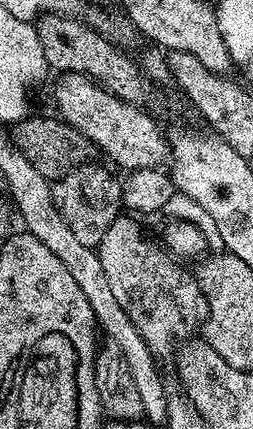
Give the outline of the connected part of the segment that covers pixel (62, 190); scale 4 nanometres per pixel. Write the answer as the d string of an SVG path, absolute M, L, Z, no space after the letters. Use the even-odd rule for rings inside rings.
M95 162L75 168L54 181L51 193L61 218L65 218L65 226L73 230L77 242L94 249L98 249L101 238L105 238L105 230L109 230L109 226L113 226L113 222L120 216L125 195L120 182L107 169L95 165Z

